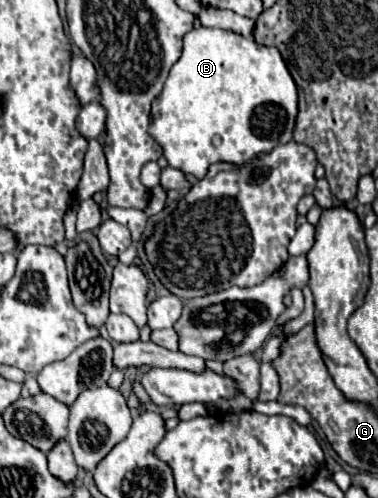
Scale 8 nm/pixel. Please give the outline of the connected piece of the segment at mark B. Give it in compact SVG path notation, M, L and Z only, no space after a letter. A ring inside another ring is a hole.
M198 27L184 35L182 55L170 69L162 93L152 103L148 133L158 141L168 165L202 179L212 163L228 161L242 165L258 153L268 153L276 143L292 139L298 113L298 91L276 47L258 45L254 39L226 29Z

